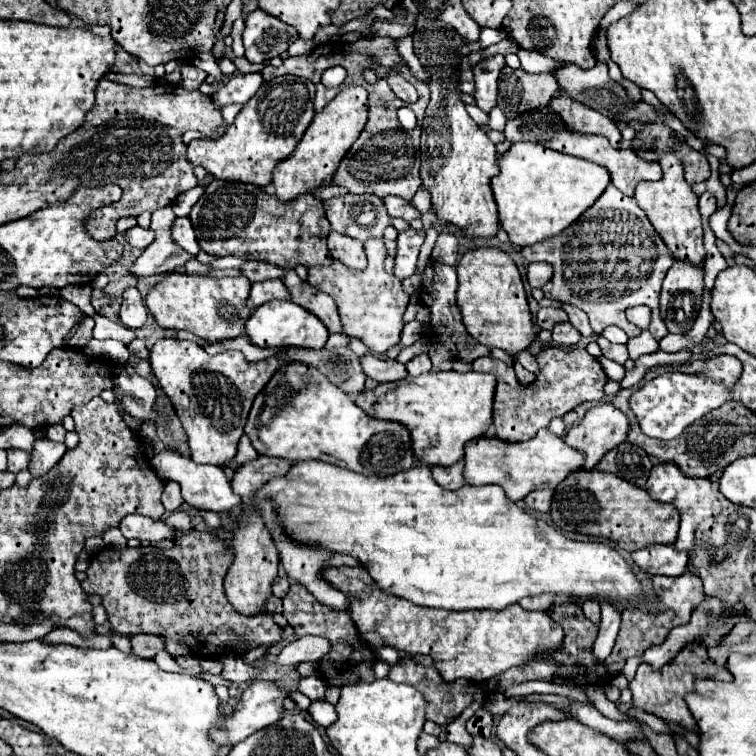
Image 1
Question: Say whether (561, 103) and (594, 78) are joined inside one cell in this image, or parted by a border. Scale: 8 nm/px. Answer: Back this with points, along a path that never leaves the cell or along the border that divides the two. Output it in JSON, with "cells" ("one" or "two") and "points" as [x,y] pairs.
{"cells":"two","points":[[559,88],[568,91],[573,99],[596,109],[604,114],[604,116],[609,116],[620,125]]}

